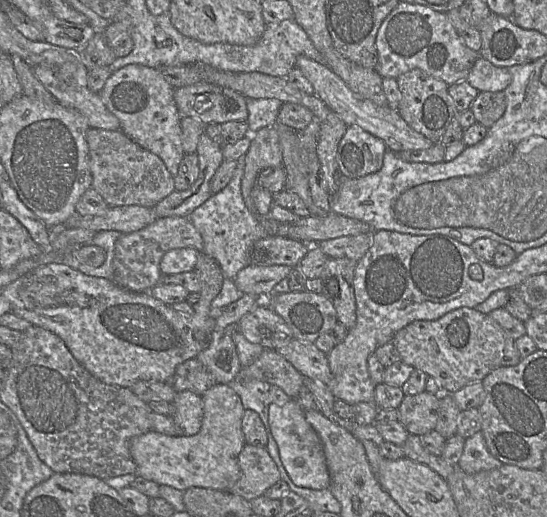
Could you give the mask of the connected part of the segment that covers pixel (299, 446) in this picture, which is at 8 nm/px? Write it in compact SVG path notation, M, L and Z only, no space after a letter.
M290 399L283 405L270 404L267 408L268 424L281 463L292 482L300 487L321 490L329 489L330 477L320 439L305 420L304 410Z

